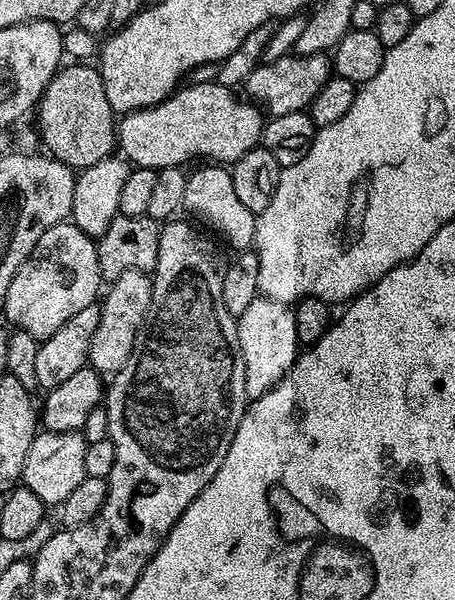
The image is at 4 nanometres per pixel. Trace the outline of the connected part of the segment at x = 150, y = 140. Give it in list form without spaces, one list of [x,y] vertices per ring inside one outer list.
[[[212,80],[212,82],[195,82],[192,86],[186,86],[186,84],[180,85],[175,93],[170,94],[164,102],[156,103],[155,106],[146,106],[140,110],[126,111],[117,122],[117,146],[121,151],[122,157],[126,158],[132,167],[140,166],[141,168],[149,168],[156,172],[170,166],[182,167],[184,165],[183,162],[189,161],[190,158],[203,158],[199,160],[210,160],[215,164],[236,162],[241,156],[245,156],[245,152],[249,152],[255,146],[260,145],[263,136],[263,127],[265,125],[265,114],[256,103],[248,100],[246,97],[240,96],[238,93],[235,95],[235,93],[236,91],[232,87],[224,86],[218,80]]]

